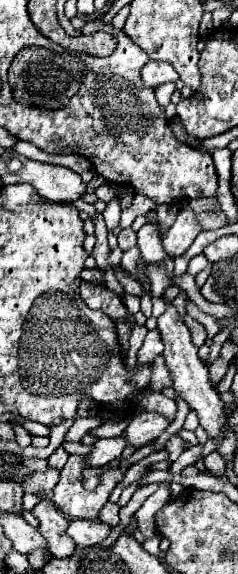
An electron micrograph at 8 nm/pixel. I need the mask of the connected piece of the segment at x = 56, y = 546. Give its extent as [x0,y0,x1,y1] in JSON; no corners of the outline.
[32,500,76,558]

